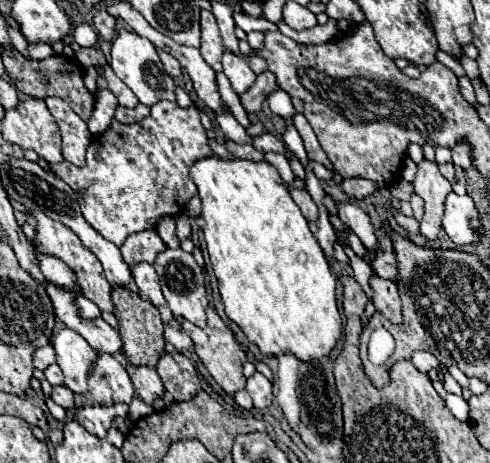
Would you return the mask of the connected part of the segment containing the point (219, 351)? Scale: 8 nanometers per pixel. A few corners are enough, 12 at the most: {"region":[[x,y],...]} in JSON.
{"region":[[213,308],[209,326],[189,320],[197,356],[227,394],[245,388],[247,354]]}

